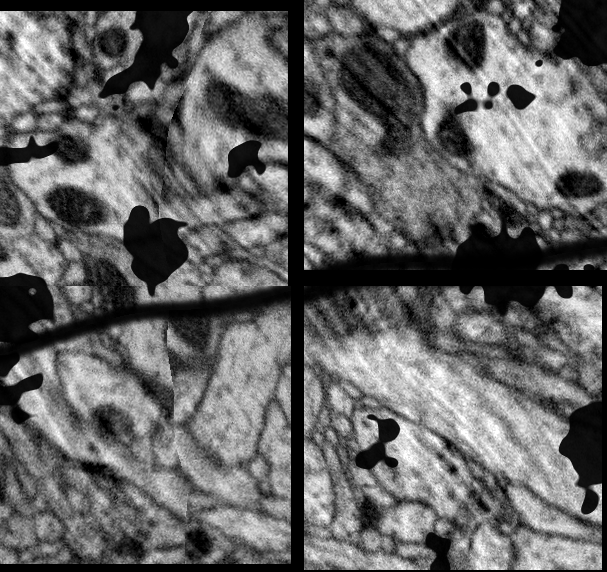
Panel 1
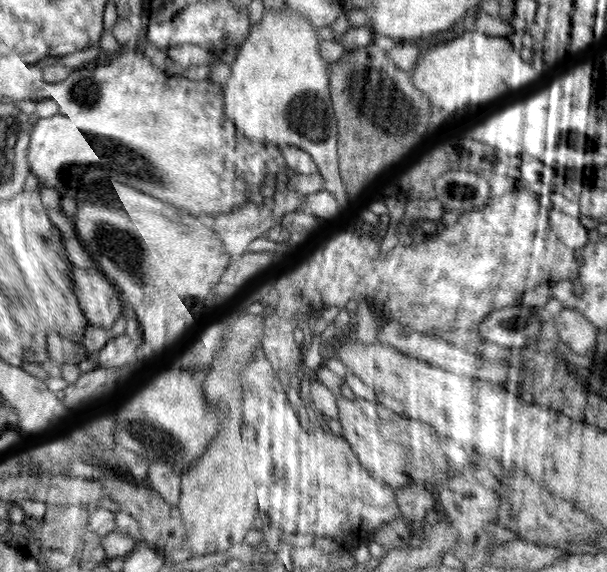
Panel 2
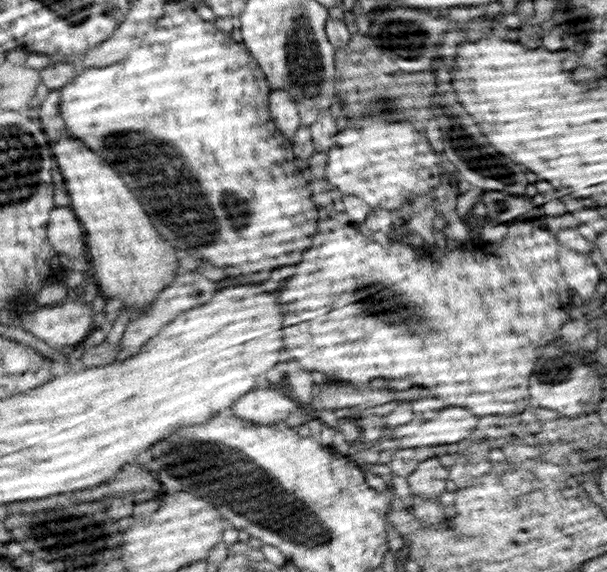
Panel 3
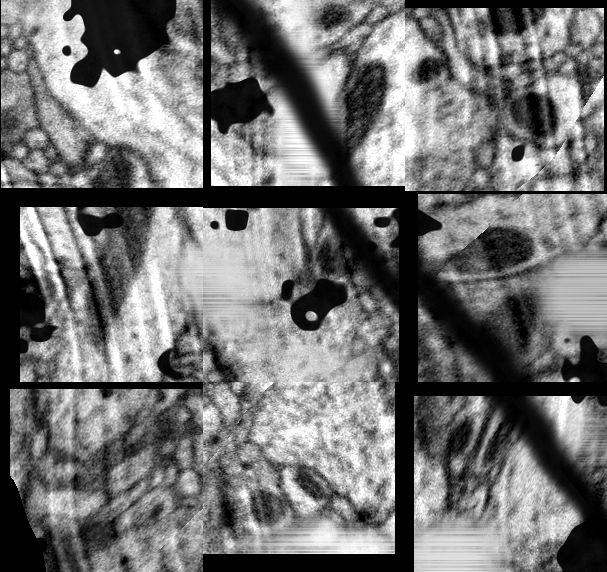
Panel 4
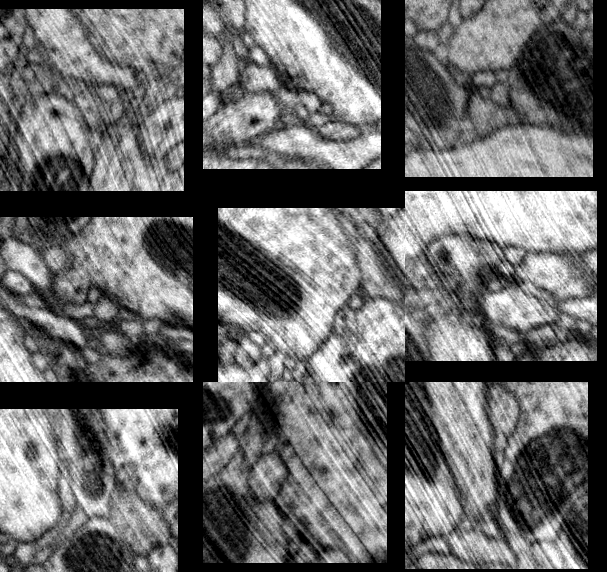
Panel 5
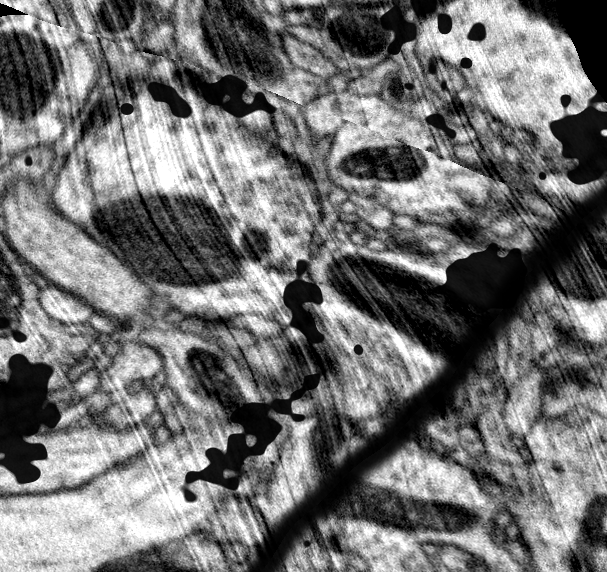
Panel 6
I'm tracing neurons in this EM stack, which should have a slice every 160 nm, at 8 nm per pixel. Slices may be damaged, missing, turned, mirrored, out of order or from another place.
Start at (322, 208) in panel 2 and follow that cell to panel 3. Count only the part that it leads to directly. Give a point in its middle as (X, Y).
(386, 162)

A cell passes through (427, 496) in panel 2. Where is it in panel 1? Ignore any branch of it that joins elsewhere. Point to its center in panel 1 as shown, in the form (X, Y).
(410, 522)

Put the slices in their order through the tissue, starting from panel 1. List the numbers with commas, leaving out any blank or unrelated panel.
1, 2, 4, 3, 5, 6

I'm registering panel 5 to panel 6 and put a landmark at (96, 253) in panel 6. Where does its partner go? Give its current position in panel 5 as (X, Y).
(443, 442)

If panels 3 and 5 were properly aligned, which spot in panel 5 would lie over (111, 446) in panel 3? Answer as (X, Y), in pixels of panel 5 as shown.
(502, 162)

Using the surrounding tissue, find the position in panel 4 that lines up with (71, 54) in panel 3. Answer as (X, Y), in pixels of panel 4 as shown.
(449, 33)

